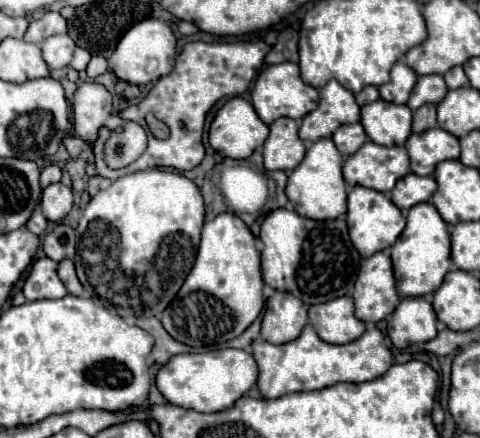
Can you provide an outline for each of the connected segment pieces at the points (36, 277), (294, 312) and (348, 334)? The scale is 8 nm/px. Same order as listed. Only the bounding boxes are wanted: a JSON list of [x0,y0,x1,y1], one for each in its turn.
[[23,258,67,300],[261,292,307,344],[309,296,367,344]]

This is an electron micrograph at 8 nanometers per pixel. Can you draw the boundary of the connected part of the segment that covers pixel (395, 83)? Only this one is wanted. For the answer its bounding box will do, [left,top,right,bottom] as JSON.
[379,62,417,104]

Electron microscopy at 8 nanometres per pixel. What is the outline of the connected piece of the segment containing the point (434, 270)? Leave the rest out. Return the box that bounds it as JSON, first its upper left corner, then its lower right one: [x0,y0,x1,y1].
[391,202,451,296]

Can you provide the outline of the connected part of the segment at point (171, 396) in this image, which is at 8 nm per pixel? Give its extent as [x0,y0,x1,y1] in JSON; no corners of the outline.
[155,350,257,412]

